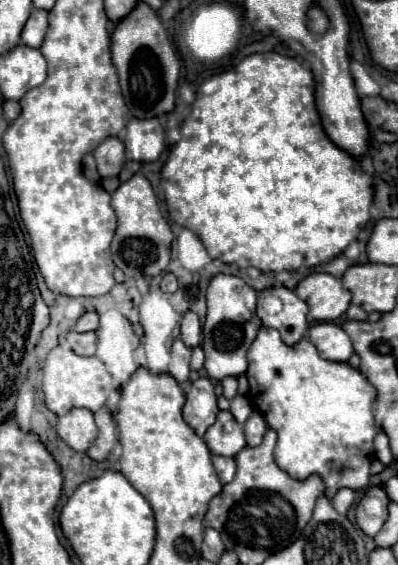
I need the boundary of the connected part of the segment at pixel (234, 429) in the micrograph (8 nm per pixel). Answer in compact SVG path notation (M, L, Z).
M219 411L217 421L209 427L203 439L213 455L223 457L235 457L247 445L243 425L233 419L231 411Z

